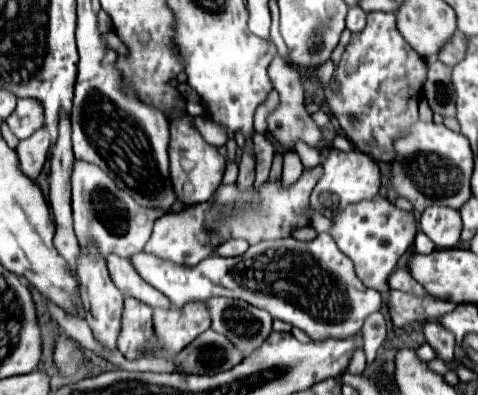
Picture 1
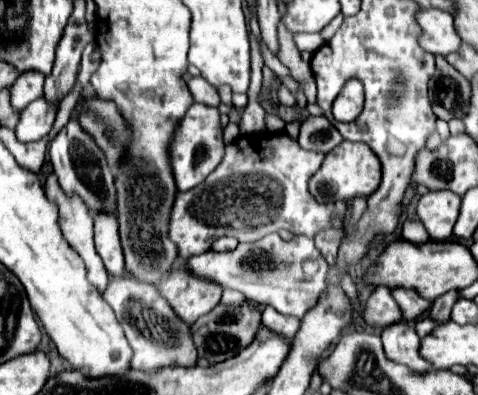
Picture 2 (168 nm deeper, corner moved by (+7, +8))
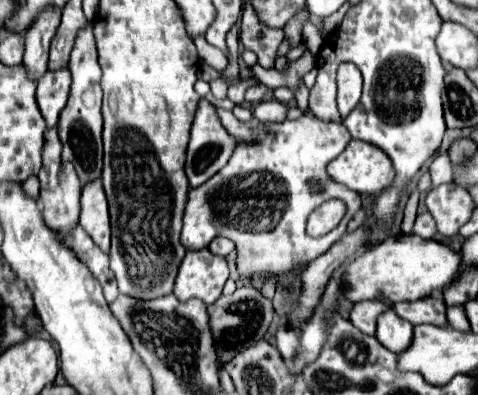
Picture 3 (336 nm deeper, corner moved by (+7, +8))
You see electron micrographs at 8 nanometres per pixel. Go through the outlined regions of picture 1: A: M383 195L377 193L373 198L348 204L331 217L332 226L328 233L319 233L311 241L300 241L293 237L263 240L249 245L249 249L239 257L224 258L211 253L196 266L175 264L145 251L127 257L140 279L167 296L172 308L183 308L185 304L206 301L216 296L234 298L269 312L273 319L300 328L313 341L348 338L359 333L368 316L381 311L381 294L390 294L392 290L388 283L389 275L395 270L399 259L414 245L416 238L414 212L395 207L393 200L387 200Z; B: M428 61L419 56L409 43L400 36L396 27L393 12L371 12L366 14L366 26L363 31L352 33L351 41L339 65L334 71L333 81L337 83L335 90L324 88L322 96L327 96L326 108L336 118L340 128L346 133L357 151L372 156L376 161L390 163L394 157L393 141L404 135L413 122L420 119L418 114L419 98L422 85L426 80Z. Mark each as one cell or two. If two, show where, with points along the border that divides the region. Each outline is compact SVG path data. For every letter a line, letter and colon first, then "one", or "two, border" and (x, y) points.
A: two, border (328, 232), (336, 246), (350, 260), (356, 275), (380, 294)
B: one

